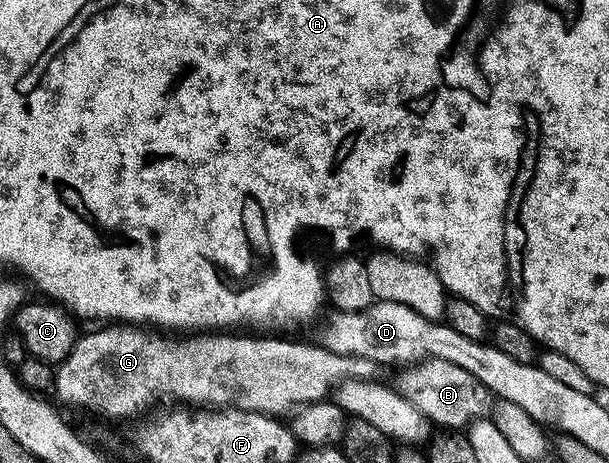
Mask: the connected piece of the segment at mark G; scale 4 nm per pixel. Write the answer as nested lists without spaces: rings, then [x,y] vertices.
[[[108,324],[103,329],[99,329],[97,331],[93,331],[87,335],[82,334],[78,336],[78,339],[74,343],[72,347],[71,353],[68,355],[67,358],[61,364],[58,364],[56,371],[54,372],[54,394],[58,395],[58,397],[65,403],[69,405],[79,405],[85,409],[91,409],[93,411],[97,411],[111,419],[133,419],[136,420],[138,417],[144,416],[146,412],[150,410],[148,409],[149,406],[152,405],[153,402],[156,401],[160,395],[170,395],[171,398],[177,399],[173,401],[180,401],[182,404],[185,405],[204,405],[206,408],[209,409],[220,409],[223,407],[238,407],[239,409],[243,409],[244,411],[258,411],[259,413],[263,413],[264,415],[271,415],[274,417],[285,417],[288,416],[290,413],[296,412],[298,409],[305,407],[309,403],[319,403],[322,402],[336,388],[338,385],[345,382],[347,379],[368,379],[370,381],[376,380],[378,378],[377,371],[379,371],[378,364],[372,363],[371,361],[367,361],[366,359],[360,359],[359,357],[351,357],[350,355],[340,355],[339,353],[331,353],[327,350],[326,347],[322,347],[318,345],[316,342],[313,343],[296,343],[293,339],[252,339],[252,334],[249,333],[193,333],[190,334],[188,337],[173,337],[177,339],[168,339],[168,334],[165,333],[158,333],[156,330],[153,329],[142,329],[140,326],[137,325],[116,325],[116,324]]]

